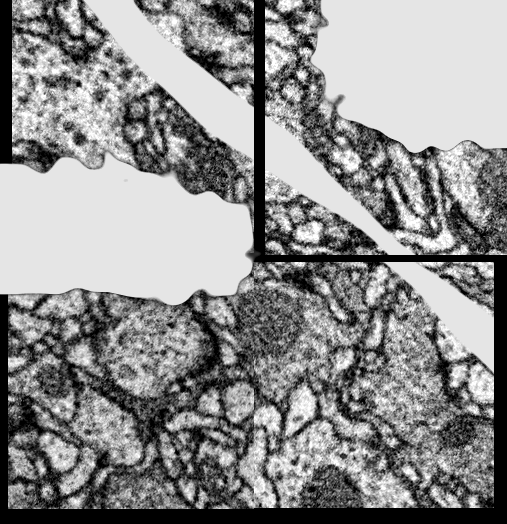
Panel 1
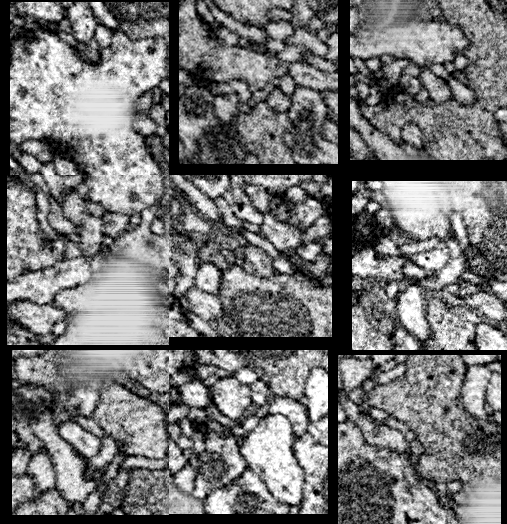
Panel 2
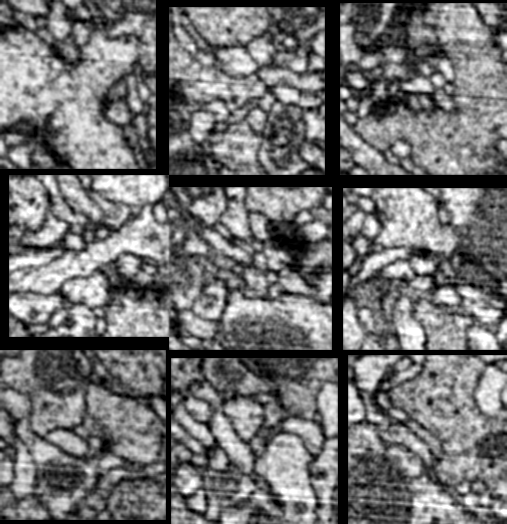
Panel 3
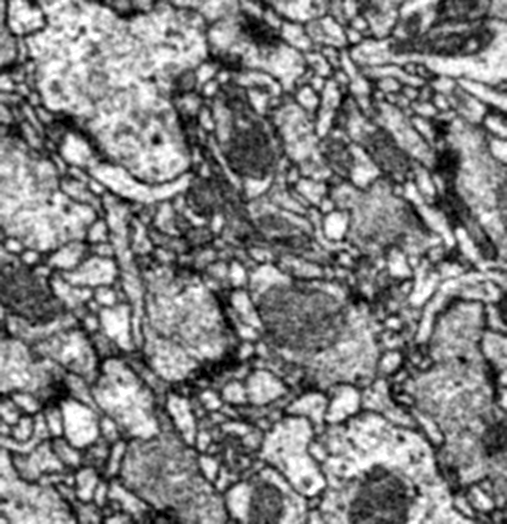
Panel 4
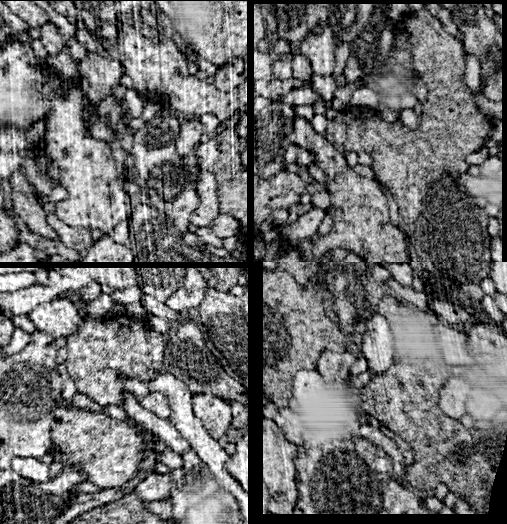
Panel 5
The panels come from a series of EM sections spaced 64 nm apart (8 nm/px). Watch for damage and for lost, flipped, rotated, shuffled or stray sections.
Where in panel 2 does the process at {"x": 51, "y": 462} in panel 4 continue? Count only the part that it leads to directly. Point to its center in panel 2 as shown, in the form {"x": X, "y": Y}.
{"x": 17, "y": 491}

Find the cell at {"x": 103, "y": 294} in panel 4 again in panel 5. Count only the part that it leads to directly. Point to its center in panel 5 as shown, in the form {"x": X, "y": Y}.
{"x": 19, "y": 396}

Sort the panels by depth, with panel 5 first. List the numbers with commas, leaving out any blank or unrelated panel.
5, 3, 2, 1, 4

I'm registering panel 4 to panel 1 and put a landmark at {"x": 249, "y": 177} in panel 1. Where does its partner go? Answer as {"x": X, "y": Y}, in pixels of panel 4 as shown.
{"x": 291, "y": 155}

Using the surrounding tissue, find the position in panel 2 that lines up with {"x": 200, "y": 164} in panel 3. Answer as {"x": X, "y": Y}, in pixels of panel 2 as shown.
{"x": 223, "y": 145}

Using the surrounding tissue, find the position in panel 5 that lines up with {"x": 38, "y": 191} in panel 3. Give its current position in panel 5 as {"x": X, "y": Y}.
{"x": 0, "y": 217}

